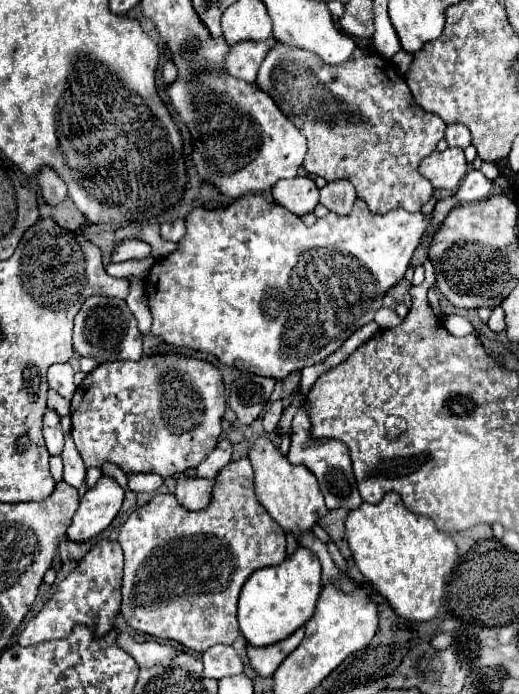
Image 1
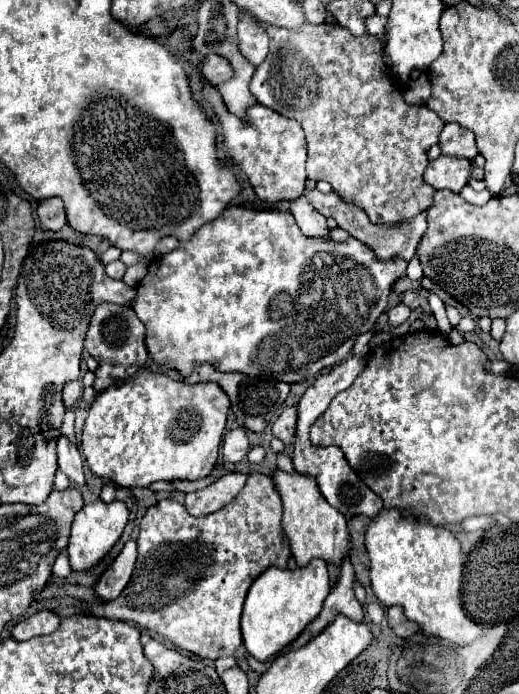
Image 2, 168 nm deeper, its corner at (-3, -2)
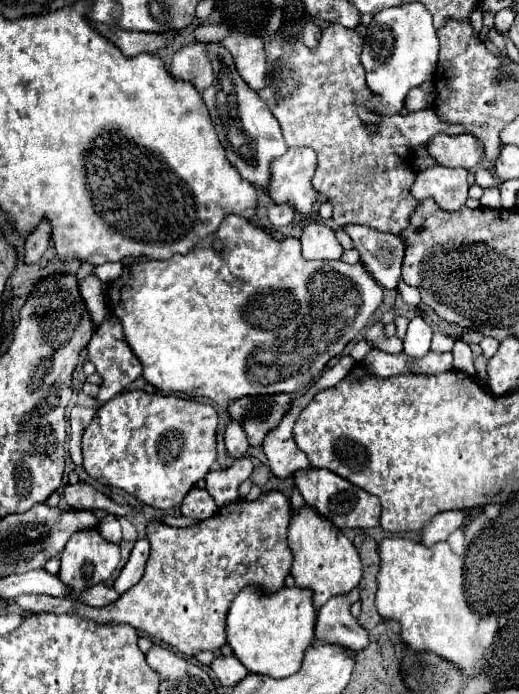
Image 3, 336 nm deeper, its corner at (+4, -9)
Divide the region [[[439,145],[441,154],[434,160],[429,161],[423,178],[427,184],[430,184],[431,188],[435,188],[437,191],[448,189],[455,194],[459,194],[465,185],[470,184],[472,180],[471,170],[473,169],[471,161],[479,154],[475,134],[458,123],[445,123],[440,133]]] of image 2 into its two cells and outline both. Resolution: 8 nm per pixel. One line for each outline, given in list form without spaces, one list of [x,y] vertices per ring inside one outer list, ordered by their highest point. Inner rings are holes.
[[[445,123],[439,145],[441,154],[467,158],[470,161],[479,154],[474,132],[458,123]]]
[[[439,154],[429,161],[423,178],[437,191],[448,189],[459,194],[465,185],[470,184],[472,169],[473,163],[467,158]]]

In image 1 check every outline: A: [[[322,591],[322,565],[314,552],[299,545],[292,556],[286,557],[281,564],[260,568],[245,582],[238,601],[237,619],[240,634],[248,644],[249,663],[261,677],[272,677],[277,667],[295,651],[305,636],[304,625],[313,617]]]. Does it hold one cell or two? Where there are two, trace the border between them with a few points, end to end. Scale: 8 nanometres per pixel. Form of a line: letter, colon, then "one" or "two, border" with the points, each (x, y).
A: two, border (303, 626), (301, 625), (287, 637), (274, 643), (260, 647), (248, 645)

